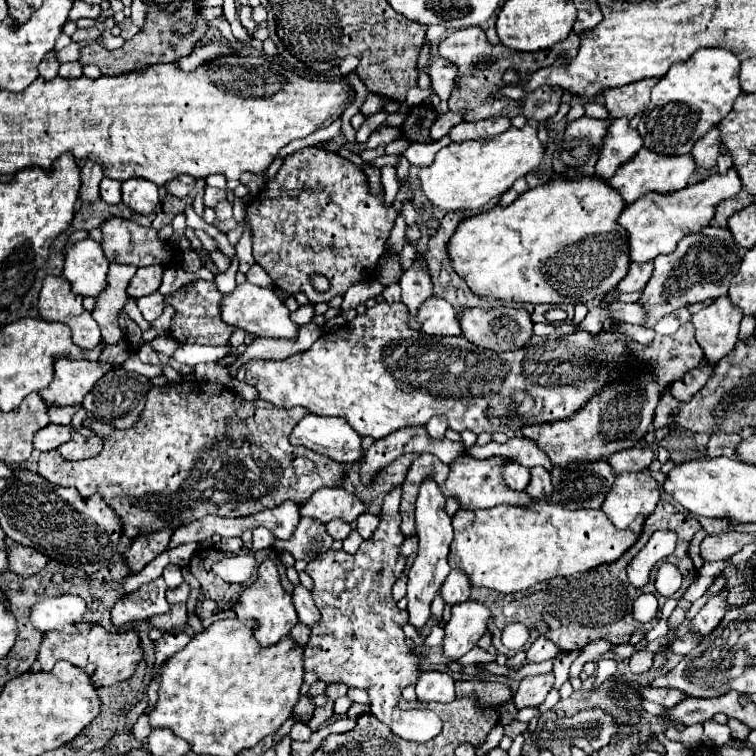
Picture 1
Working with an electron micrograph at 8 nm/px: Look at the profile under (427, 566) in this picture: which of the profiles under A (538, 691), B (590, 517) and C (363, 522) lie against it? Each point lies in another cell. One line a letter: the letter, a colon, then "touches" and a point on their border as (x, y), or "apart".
A: apart
B: touches (451, 542)
C: apart

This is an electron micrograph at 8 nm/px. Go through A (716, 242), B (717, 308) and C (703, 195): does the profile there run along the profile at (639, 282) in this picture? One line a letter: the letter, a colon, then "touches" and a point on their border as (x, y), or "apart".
A: touches (650, 276)
B: apart
C: touches (641, 262)

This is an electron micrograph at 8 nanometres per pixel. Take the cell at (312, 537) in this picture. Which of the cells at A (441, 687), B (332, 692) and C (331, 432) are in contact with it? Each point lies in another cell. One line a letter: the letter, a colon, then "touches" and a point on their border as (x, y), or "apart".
A: apart
B: apart
C: apart

